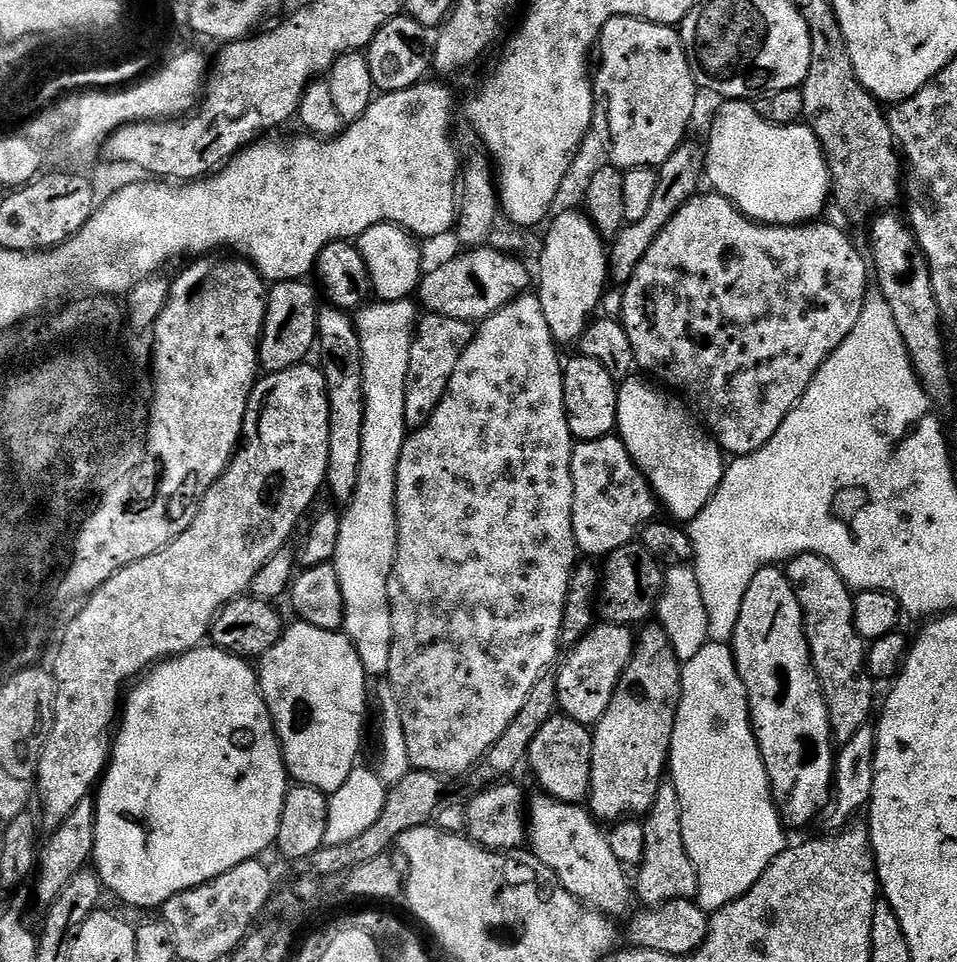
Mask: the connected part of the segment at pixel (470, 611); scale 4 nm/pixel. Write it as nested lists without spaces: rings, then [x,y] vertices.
[[[525,294],[516,300],[510,301],[502,310],[498,310],[492,316],[487,316],[475,329],[470,346],[458,358],[458,366],[454,366],[454,374],[450,374],[450,382],[444,391],[444,397],[438,402],[438,406],[429,414],[428,420],[417,427],[405,439],[402,446],[402,454],[398,458],[398,474],[396,475],[396,557],[390,570],[388,579],[388,597],[390,598],[390,614],[392,615],[392,645],[390,646],[390,666],[386,673],[386,687],[392,692],[394,702],[398,702],[398,714],[402,714],[402,730],[406,733],[406,750],[410,750],[410,762],[417,772],[436,772],[445,778],[471,773],[472,769],[488,755],[488,752],[506,734],[506,726],[518,718],[530,689],[534,682],[538,682],[538,674],[542,670],[552,668],[557,663],[556,651],[561,651],[560,631],[562,630],[562,610],[566,606],[566,594],[570,586],[572,570],[578,563],[578,549],[574,542],[574,522],[572,511],[574,510],[574,478],[572,477],[572,450],[574,437],[568,425],[566,402],[564,401],[564,369],[562,359],[558,353],[556,339],[552,337],[550,326],[546,322],[546,314],[542,310],[542,302],[539,295]]]

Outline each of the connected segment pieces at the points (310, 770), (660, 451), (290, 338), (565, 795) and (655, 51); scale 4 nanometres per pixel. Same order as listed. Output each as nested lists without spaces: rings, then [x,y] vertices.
[[[303,622],[290,623],[280,633],[280,638],[268,652],[265,652],[258,664],[258,675],[260,677],[260,692],[264,695],[266,706],[270,710],[270,718],[276,727],[276,736],[280,740],[280,749],[284,755],[284,765],[288,768],[289,777],[297,785],[314,787],[325,794],[331,794],[338,790],[346,778],[358,766],[356,760],[360,756],[360,743],[364,740],[364,719],[368,716],[368,683],[370,677],[364,671],[362,658],[358,658],[358,650],[355,644],[348,639],[343,631],[331,632],[330,630],[318,630],[318,626],[310,626]]]
[[[625,379],[619,385],[615,431],[647,478],[663,511],[665,508],[673,521],[690,522],[718,490],[726,467],[725,453],[701,425],[701,429],[696,425],[695,418],[675,400],[675,395],[634,379]]]
[[[282,280],[273,283],[266,294],[264,326],[258,347],[258,362],[265,373],[278,373],[305,361],[315,347],[318,294],[305,281]]]
[[[558,712],[555,716],[551,716],[534,736],[526,762],[541,786],[539,789],[545,795],[552,796],[564,804],[583,805],[591,795],[589,784],[592,758],[591,729]]]
[[[615,16],[610,18],[610,22],[606,22],[606,26],[600,31],[600,39],[598,41],[598,56],[600,52],[600,69],[595,69],[594,79],[592,80],[592,102],[594,112],[592,118],[592,132],[602,143],[608,147],[607,159],[614,167],[621,170],[630,168],[655,168],[659,169],[661,164],[666,162],[666,158],[670,158],[670,154],[674,154],[674,150],[678,150],[678,146],[685,143],[688,132],[688,123],[692,120],[692,115],[696,112],[696,95],[698,89],[696,87],[696,79],[692,76],[690,70],[690,62],[686,58],[686,50],[684,44],[680,40],[679,31],[675,27],[667,24],[655,24],[649,20],[639,20],[637,16]]]

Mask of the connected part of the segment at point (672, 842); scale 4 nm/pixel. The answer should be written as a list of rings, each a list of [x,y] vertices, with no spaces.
[[[670,782],[660,785],[653,806],[643,817],[646,834],[644,861],[638,866],[640,872],[634,876],[634,892],[639,903],[655,906],[675,900],[695,900],[698,890],[698,874],[690,854],[686,854],[686,842],[682,842],[682,806],[678,802],[678,790]]]

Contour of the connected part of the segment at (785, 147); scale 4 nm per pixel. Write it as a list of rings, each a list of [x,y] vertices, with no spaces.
[[[724,100],[721,105],[706,143],[706,180],[716,187],[715,195],[724,196],[758,224],[807,224],[823,217],[824,203],[830,200],[828,160],[811,128],[766,122],[748,100]]]

